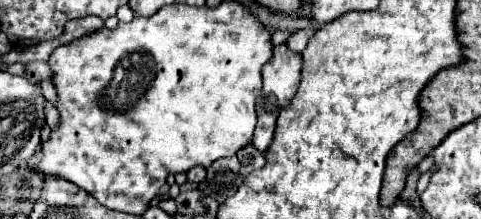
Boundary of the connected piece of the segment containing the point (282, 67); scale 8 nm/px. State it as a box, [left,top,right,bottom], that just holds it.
[252,44,302,152]

